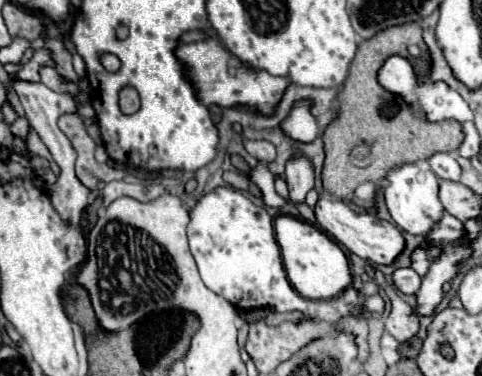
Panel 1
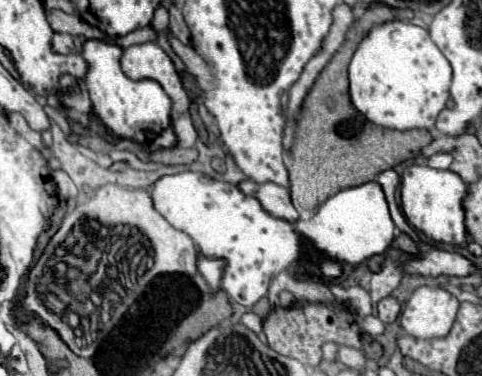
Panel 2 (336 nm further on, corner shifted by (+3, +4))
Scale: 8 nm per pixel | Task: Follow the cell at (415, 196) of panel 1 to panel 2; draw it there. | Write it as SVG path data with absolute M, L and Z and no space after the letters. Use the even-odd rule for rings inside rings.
M412 164L402 174L400 190L402 190L402 212L416 230L424 232L434 242L444 242L444 244L466 242L464 210L462 210L466 184L458 174L454 174L452 170L434 170L430 166Z

